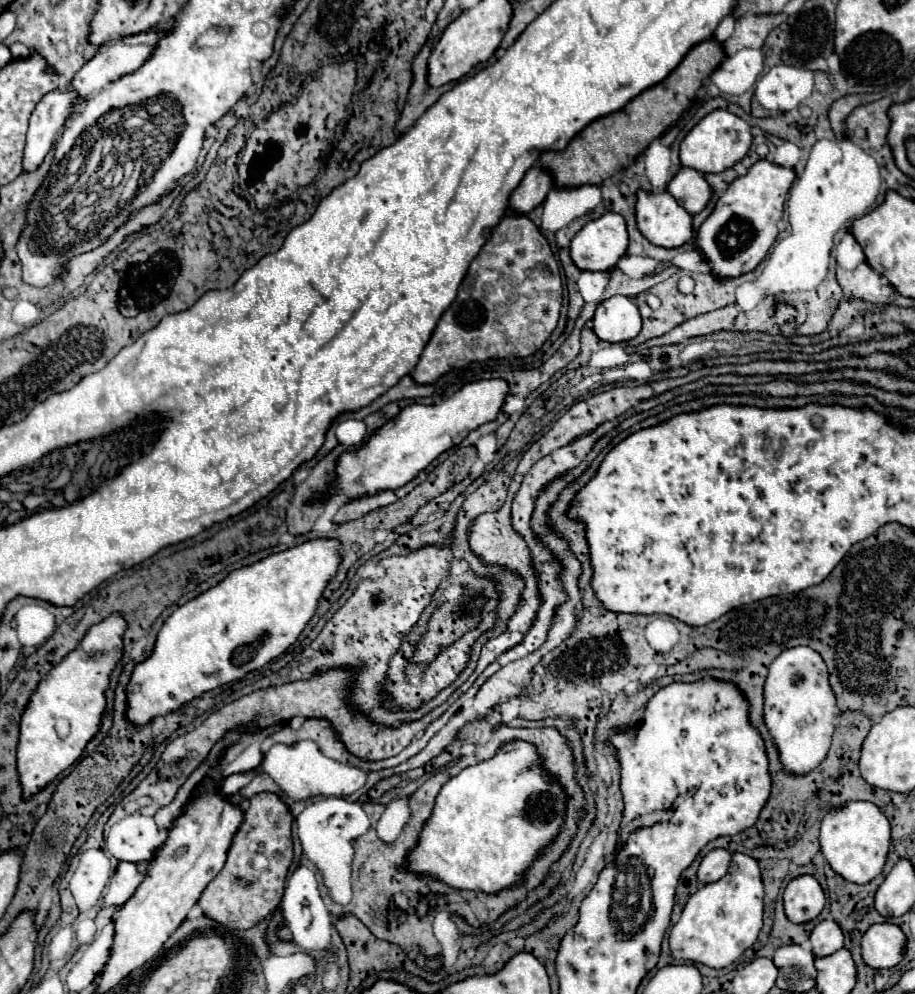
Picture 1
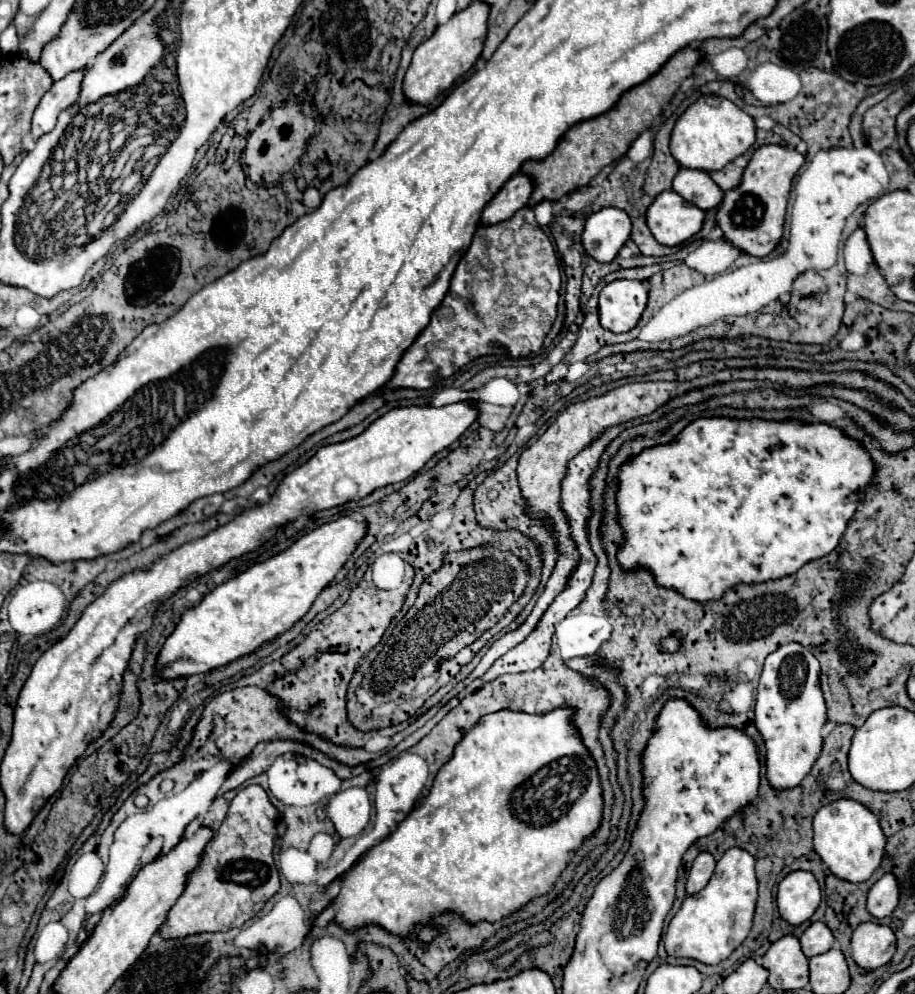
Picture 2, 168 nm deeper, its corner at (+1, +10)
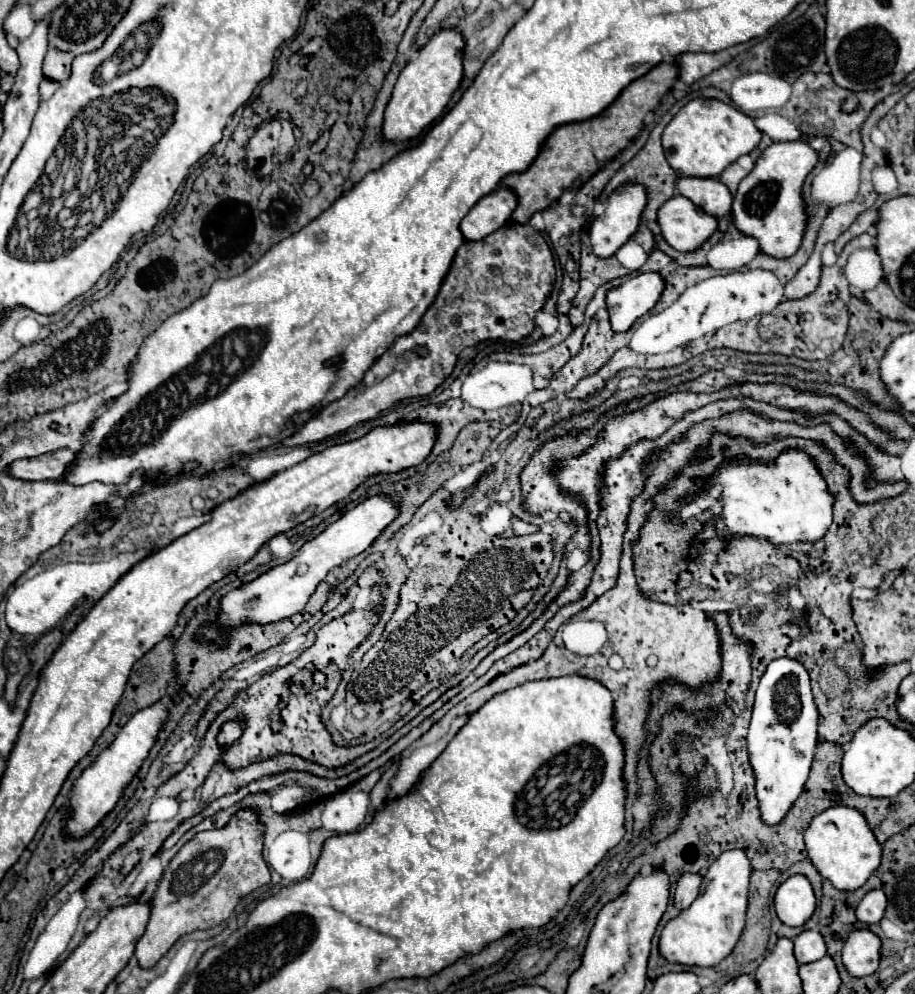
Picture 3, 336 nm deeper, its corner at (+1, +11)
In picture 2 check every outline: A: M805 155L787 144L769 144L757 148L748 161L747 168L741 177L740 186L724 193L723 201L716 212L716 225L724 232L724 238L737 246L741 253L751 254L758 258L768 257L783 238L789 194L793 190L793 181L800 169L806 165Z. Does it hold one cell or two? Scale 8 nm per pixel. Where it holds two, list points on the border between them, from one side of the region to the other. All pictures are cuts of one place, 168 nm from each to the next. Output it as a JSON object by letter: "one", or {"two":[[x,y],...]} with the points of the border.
{"A":"one"}

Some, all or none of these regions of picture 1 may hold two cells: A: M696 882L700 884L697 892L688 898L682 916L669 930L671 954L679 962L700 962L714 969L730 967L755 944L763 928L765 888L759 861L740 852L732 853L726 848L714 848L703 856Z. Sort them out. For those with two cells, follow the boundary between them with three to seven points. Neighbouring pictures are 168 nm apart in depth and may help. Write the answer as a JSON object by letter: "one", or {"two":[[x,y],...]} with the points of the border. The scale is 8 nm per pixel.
{"A":{"two":[[733,853],[727,871],[722,877],[700,884]]}}

